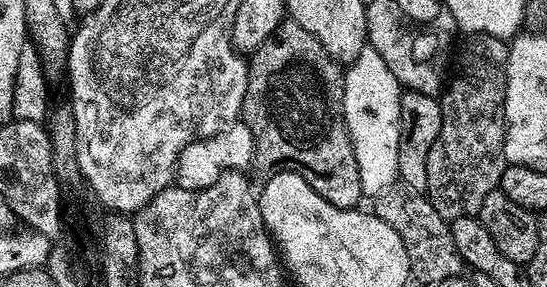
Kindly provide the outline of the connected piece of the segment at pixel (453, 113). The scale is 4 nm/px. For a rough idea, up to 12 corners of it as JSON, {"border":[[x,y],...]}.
{"border":[[466,39],[425,164],[448,220],[478,215],[505,156],[508,43]]}

